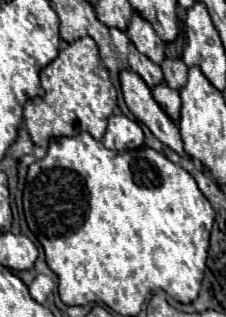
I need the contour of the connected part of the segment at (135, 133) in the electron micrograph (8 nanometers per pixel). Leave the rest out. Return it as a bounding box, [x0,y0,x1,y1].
[102,113,144,151]

